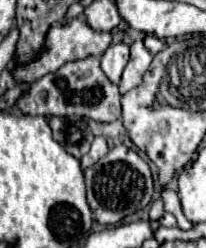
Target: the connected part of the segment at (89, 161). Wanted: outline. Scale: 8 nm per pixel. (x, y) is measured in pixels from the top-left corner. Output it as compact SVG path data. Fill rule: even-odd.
M94 137L94 141L92 141L92 147L90 147L90 151L80 159L80 163L82 163L82 169L88 169L88 167L92 167L98 159L102 159L104 155L106 155L106 151L108 151L108 145L106 145L106 139L104 137Z

